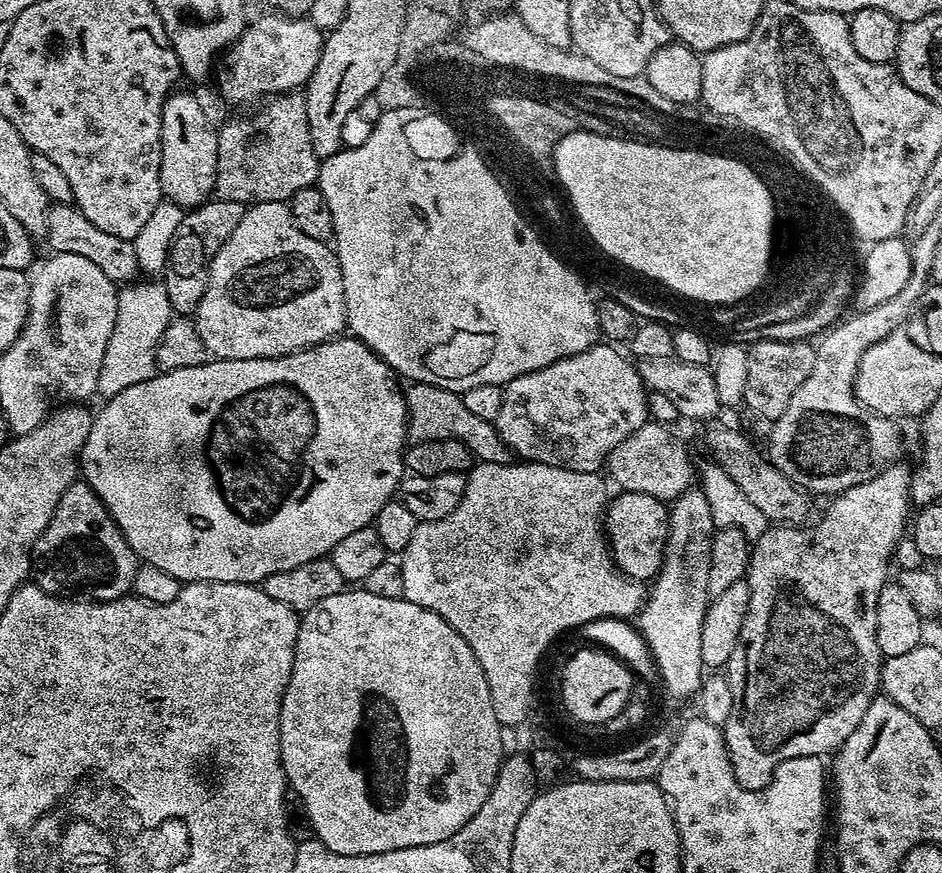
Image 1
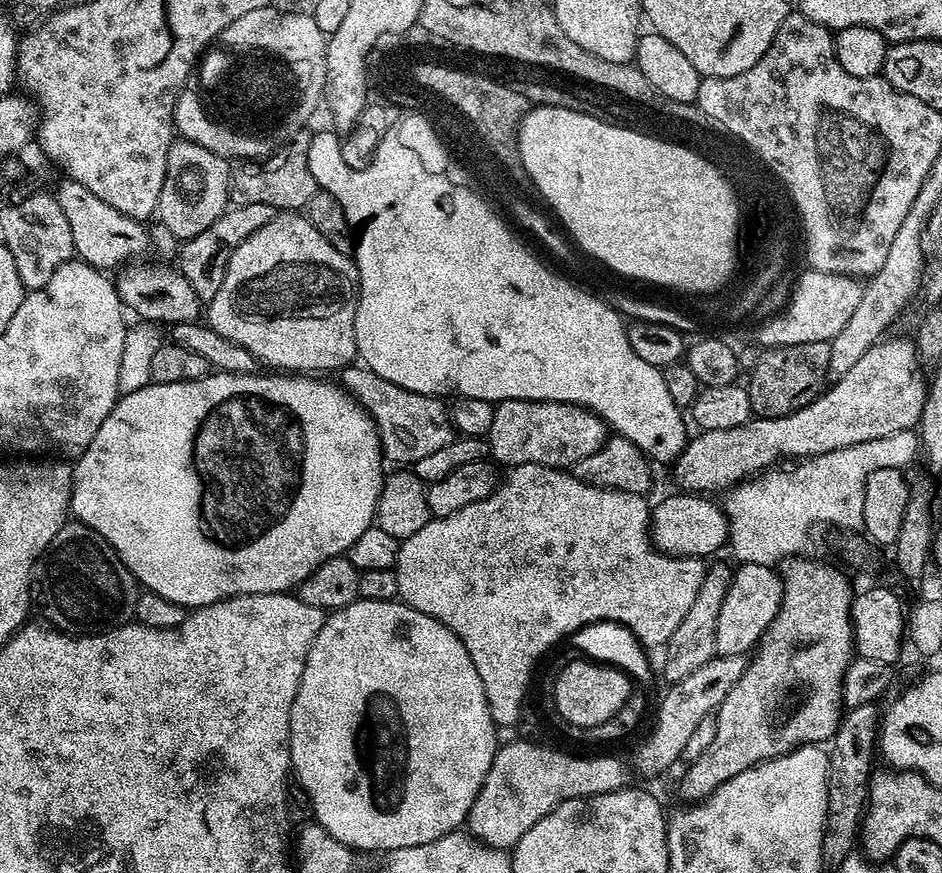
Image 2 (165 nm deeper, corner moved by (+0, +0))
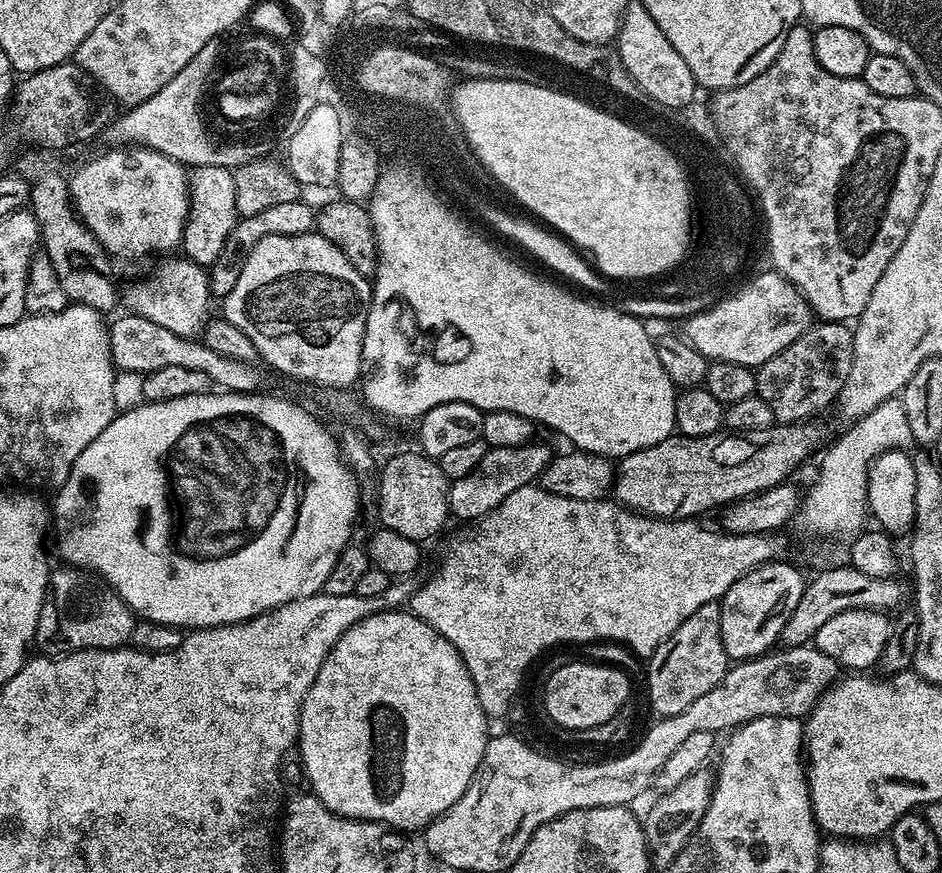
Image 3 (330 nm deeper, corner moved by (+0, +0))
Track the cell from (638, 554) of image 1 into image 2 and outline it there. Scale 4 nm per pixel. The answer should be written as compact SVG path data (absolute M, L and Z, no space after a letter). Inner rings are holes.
M704 494L668 496L650 512L650 535L659 552L667 556L695 556L708 558L711 552L729 543L728 515L715 499Z

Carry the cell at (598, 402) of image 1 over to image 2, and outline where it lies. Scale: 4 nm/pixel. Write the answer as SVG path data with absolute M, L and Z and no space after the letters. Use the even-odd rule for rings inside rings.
M502 400L494 407L494 422L490 422L486 439L491 459L497 465L541 464L547 468L568 470L604 445L606 425L595 412L581 408L579 404L556 404L552 400Z

